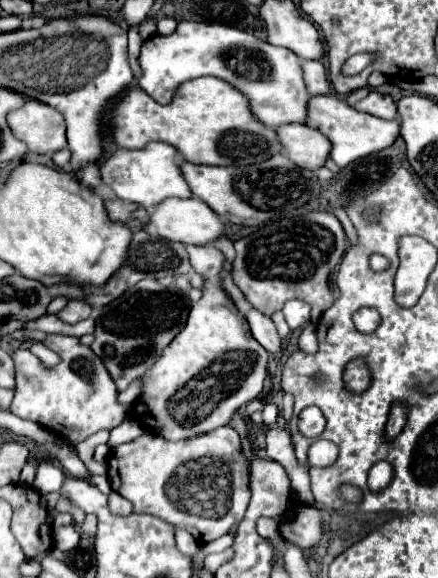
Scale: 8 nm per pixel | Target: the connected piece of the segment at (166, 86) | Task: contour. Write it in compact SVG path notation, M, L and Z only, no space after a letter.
M184 20L178 22L174 34L156 34L142 44L140 66L144 74L138 80L138 86L158 100L158 104L168 104L182 82L200 76L216 76L232 86L238 86L238 90L250 98L250 106L260 122L266 122L270 128L278 128L282 124L306 122L310 94L306 90L302 62L304 60L294 52L262 42L246 30L226 24Z

